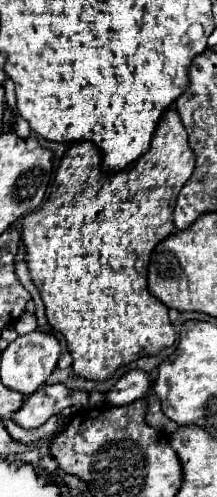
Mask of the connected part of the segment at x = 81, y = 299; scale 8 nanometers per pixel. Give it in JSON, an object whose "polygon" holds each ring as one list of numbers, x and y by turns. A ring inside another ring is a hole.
{"polygon":[[168,109,164,113,164,117,160,119,158,123,158,129,154,133,154,139,152,139,152,145,150,145,150,151,146,155,142,155,128,171,122,171,122,173,116,173,116,175,104,175,102,173,102,155,100,155,100,149,94,145,94,143,72,143,70,149,66,151,60,167,58,167,58,173,56,173,56,179,54,179,54,185,52,185,52,191,50,191,50,197,48,197,48,203,44,203,38,211,32,211,24,217,24,223,22,223,22,239,24,239,24,245,26,245,26,265,28,265,28,271,30,271,30,279,32,283,38,287,40,295,42,295,42,301,46,305,46,317,48,317,48,323,52,329,60,331,66,339,66,345,68,345,68,351,72,355,72,369,76,375,84,377,84,379,90,379,90,381,106,381,110,379,116,369,120,369,122,365,128,365,140,357,148,357,148,355,158,355,164,347,172,347,176,343,176,331,170,323,170,317,168,317,168,307,164,303,160,303,154,295,148,293,148,285,146,285,146,269,148,269,148,261,150,261,150,255,154,251,154,247,164,241,168,235,174,233,174,221,172,221,172,213,174,213,174,207,176,207,176,197,180,193,180,189,184,187,184,183,190,179,192,171,194,171,194,163,196,163,196,157,188,145,188,137,186,137,186,129,180,121,180,115,176,109]]}

